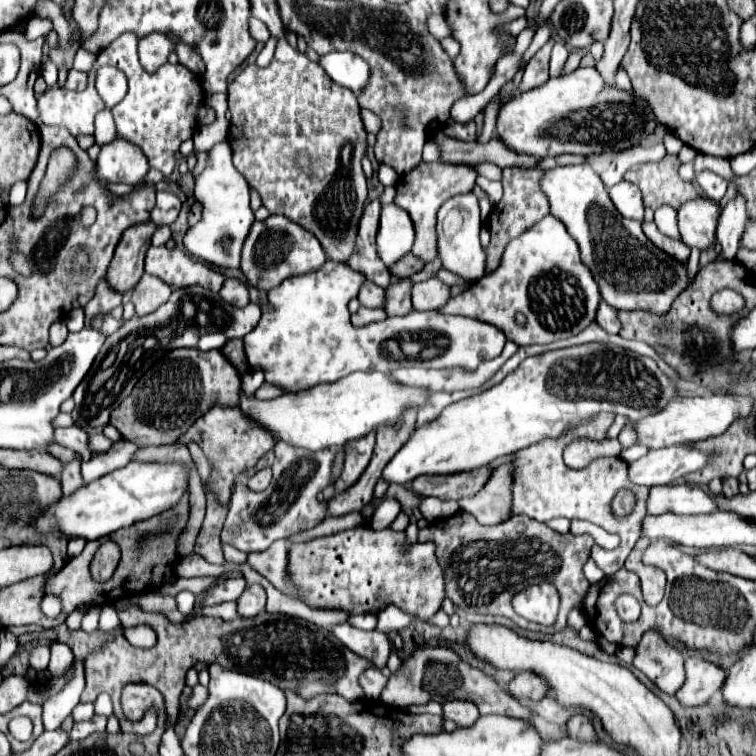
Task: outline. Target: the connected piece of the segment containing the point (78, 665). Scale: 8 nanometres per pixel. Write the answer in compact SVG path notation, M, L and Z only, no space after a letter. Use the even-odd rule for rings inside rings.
M73 659L73 675L69 683L63 687L63 691L47 703L43 703L43 723L45 729L57 729L65 721L65 717L71 715L73 707L79 703L81 691L85 687L85 677L83 677L83 661Z

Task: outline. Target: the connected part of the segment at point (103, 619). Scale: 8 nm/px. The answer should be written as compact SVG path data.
M103 605L101 607L101 617L99 617L99 629L105 631L105 633L111 633L111 631L119 629L119 625L121 625L119 617L111 617L109 605Z

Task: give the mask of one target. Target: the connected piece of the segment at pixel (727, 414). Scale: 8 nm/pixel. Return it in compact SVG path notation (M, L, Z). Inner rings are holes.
M727 393L669 401L669 405L665 405L665 409L637 421L637 425L635 425L637 443L645 445L647 449L661 449L661 447L671 447L671 445L703 441L707 437L721 435L735 421L735 417L749 415L751 405L753 405L753 401L749 397L733 397Z

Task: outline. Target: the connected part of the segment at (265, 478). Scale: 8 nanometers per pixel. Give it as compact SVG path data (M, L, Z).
M265 467L265 469L257 471L257 473L253 473L251 479L249 479L249 487L253 491L263 491L269 483L271 483L271 467Z

